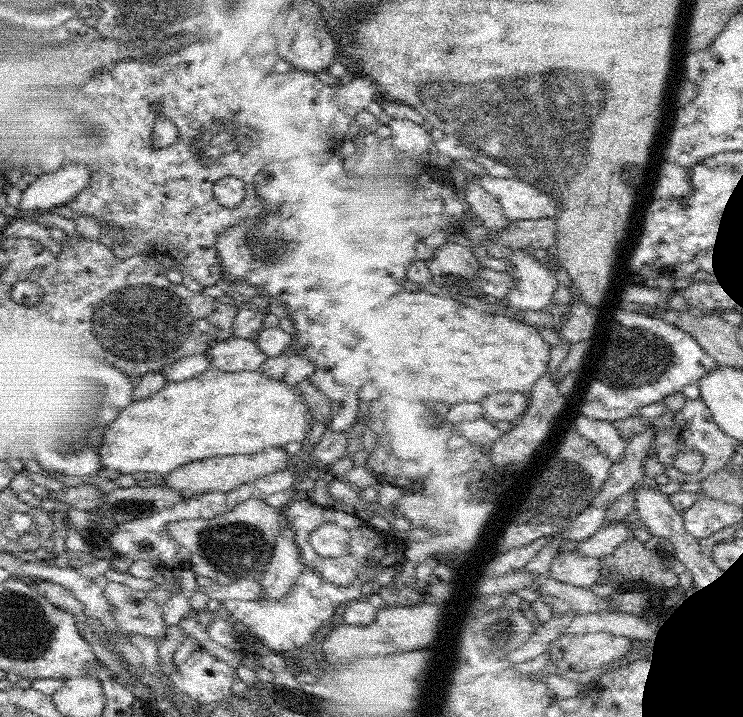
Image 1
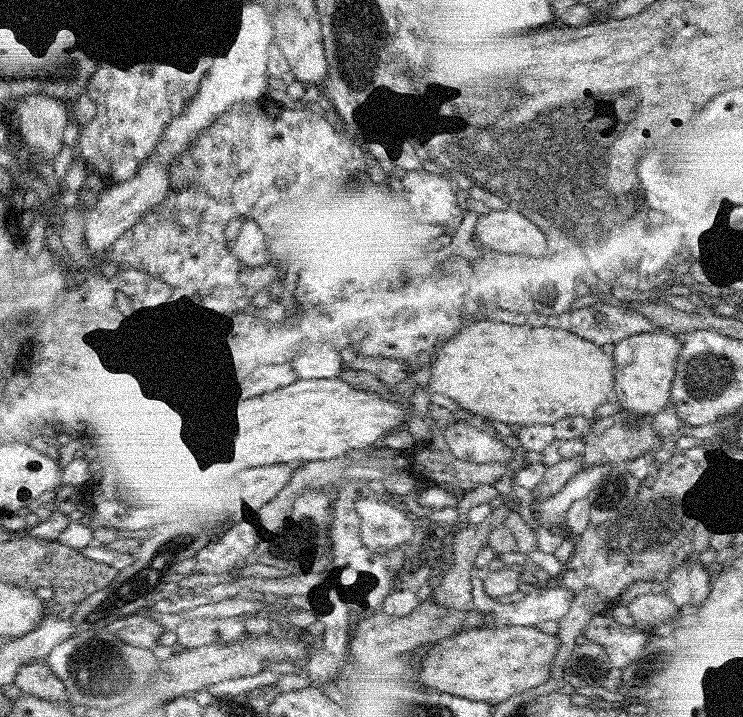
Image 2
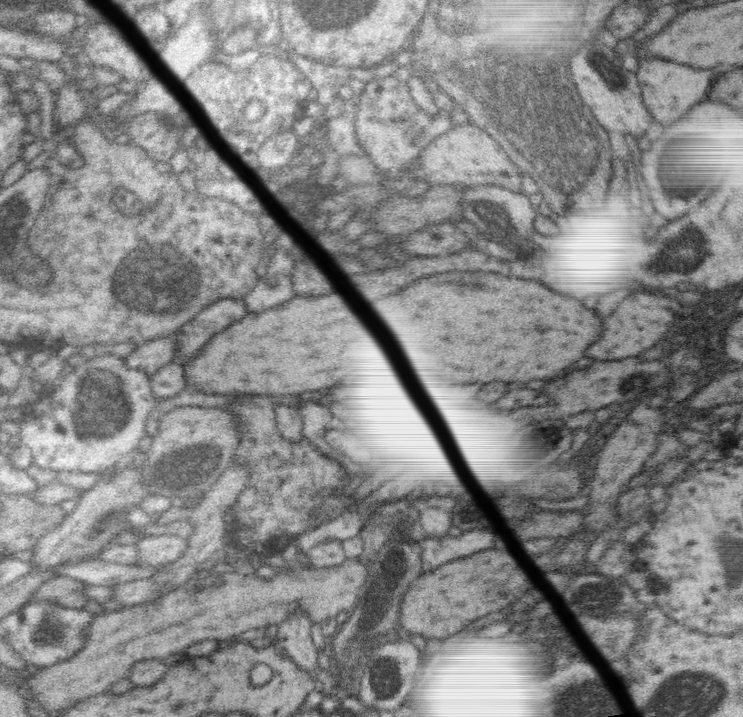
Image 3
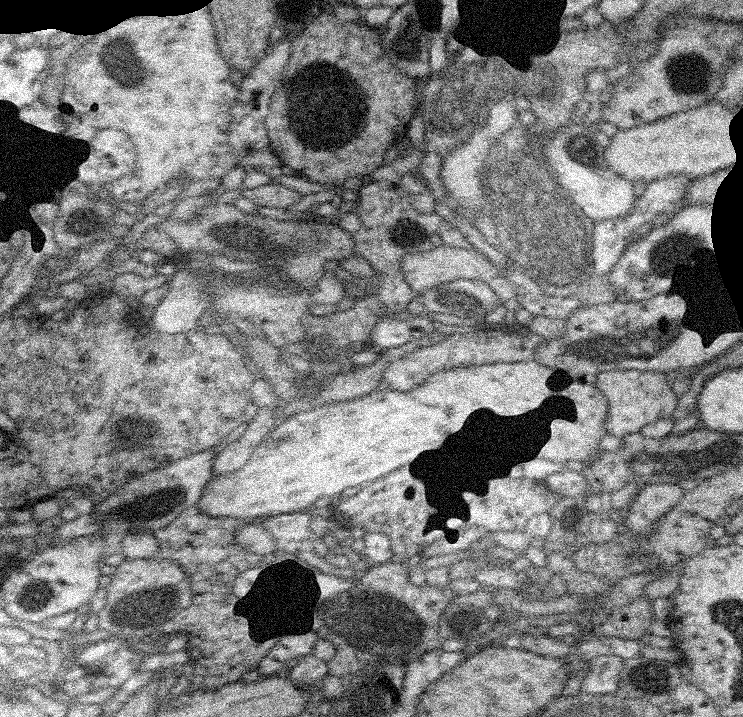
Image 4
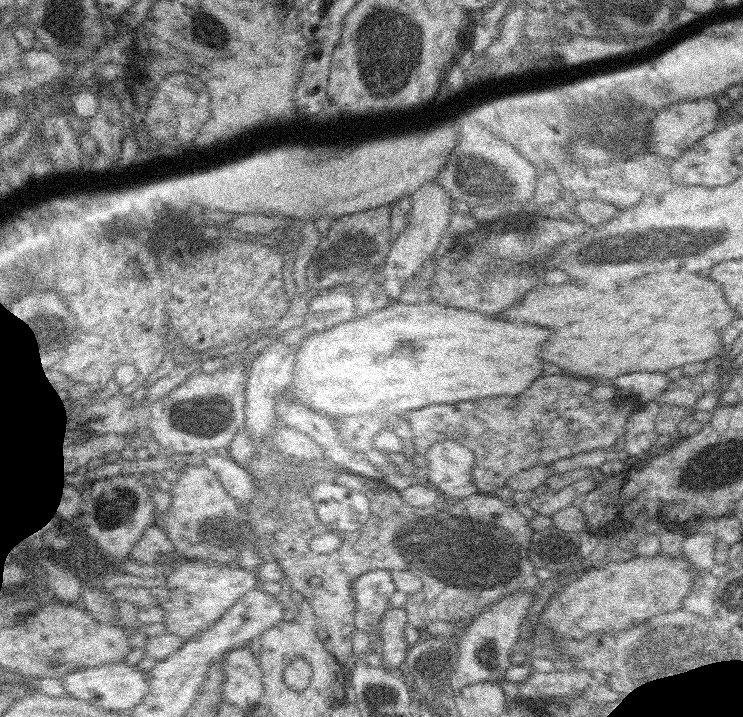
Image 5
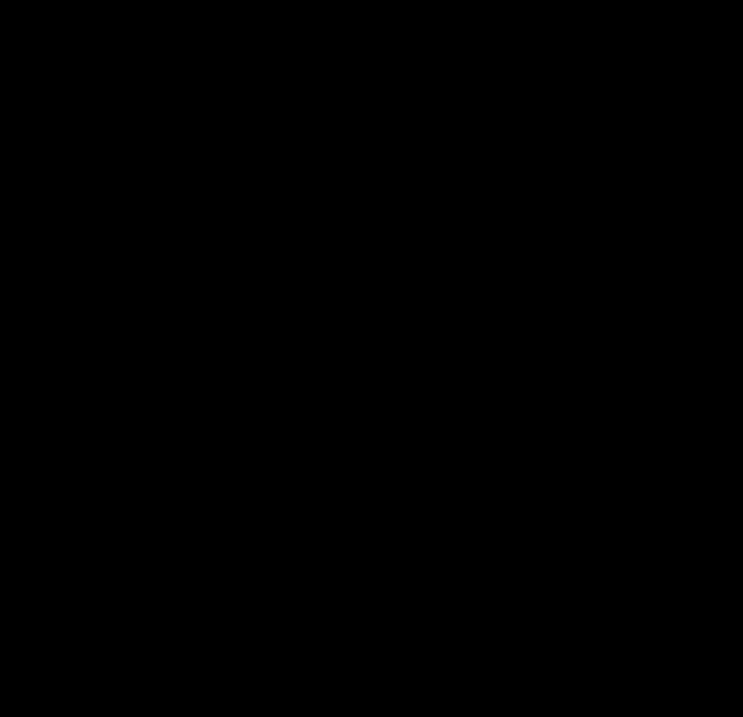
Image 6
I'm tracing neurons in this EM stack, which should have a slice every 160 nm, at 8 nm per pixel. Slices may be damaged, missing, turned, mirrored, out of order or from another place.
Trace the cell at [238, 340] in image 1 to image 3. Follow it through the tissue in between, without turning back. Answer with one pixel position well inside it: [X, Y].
[215, 320]

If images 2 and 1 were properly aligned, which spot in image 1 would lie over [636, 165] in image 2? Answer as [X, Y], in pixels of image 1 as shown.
[632, 144]

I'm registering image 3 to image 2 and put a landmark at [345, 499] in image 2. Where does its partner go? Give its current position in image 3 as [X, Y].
[322, 440]

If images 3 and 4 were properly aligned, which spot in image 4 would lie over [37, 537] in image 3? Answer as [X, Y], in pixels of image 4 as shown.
[22, 670]

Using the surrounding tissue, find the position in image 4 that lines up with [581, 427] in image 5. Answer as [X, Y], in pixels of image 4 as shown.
[492, 502]

